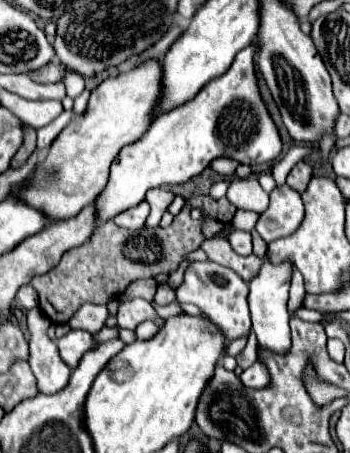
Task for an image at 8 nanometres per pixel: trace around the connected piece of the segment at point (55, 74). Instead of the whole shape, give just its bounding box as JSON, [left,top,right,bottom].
[30,60,70,84]

